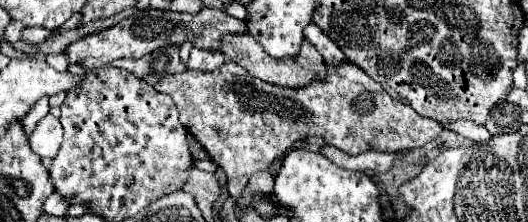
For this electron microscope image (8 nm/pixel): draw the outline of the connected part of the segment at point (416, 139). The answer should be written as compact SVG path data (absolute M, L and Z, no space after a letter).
M227 61L211 73L189 69L185 73L165 75L155 89L173 97L181 125L227 173L229 195L235 203L249 185L251 175L267 171L273 161L313 135L323 137L347 155L359 155L365 151L411 151L433 141L443 131L441 123L393 101L357 65L345 61L337 67L329 65L327 71L329 75L323 81L315 79L309 87L283 89L259 81L237 63Z

